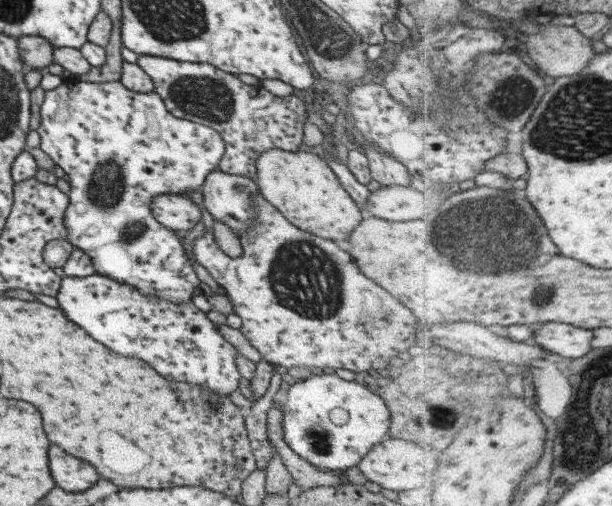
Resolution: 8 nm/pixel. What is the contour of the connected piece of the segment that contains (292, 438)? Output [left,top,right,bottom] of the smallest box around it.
[280,371,388,470]

